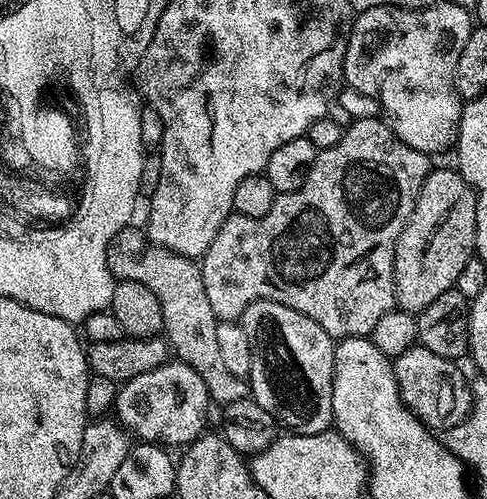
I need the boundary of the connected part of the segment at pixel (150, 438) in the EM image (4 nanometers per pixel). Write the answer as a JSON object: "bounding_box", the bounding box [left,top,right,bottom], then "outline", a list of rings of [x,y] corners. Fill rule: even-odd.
{"bounding_box":[113,360,213,447],"outline":[[[168,360],[167,364],[137,375],[132,381],[122,382],[115,394],[113,417],[128,434],[147,443],[164,447],[186,447],[208,428],[207,408],[213,402],[201,375],[184,361]]]}

